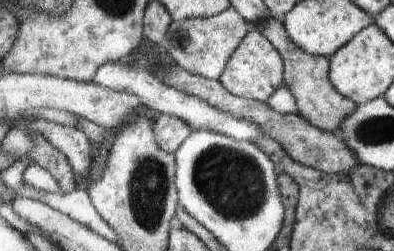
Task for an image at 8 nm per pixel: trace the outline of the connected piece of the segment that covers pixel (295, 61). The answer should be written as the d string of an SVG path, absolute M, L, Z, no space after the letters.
M270 18L262 22L256 29L272 42L272 46L282 54L286 66L285 68L285 87L295 95L296 102L300 110L300 115L308 120L313 126L320 130L338 134L340 126L344 120L356 110L356 102L342 95L330 79L331 58L320 55L309 54L304 48L300 48L288 34L288 30L279 22L278 19Z

